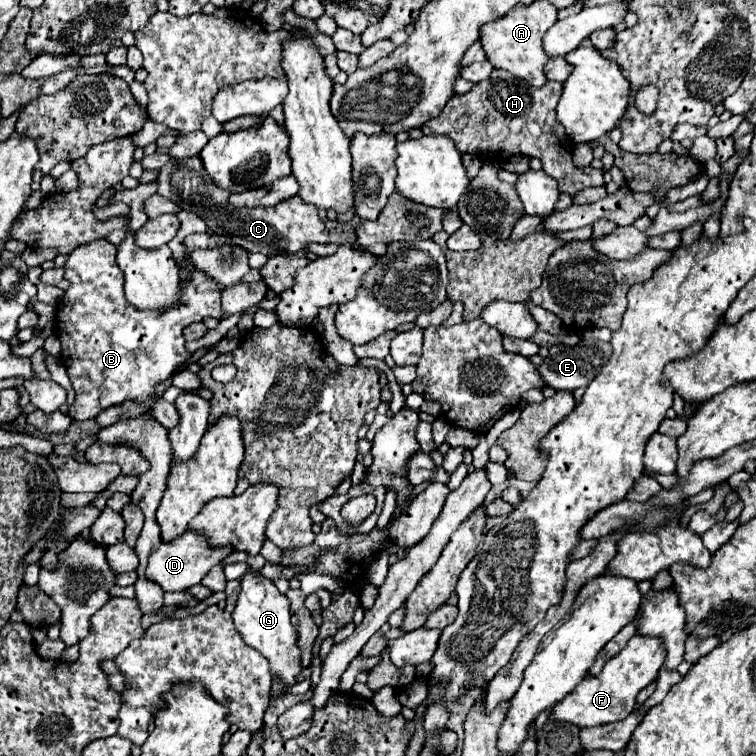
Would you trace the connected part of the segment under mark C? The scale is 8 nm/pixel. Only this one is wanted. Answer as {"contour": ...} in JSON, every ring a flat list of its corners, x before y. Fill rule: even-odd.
{"contour":[[200,156,170,160,160,170,156,184,160,196,170,198,172,192,172,200,184,206,184,210,200,214,200,218,204,218,204,222,208,224,208,230,220,236,228,236,236,246,248,252,262,252,266,256,274,256,276,252,298,252,312,242,328,242,328,232,318,216,316,206,306,204,300,196,294,196,292,200,282,200,280,204,270,208,238,208,228,204,230,194,226,190,220,190,212,182]]}

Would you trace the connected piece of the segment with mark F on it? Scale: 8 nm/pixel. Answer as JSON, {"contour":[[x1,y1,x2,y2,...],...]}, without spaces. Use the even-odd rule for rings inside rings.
{"contour":[[632,636,624,650,610,658,598,676,586,676,564,700,556,704,550,720,570,722,578,728,600,726,616,720,624,720,632,714,632,706,636,704,636,694,648,684,658,680,658,670,662,668,666,658,666,648,662,638,658,636]]}

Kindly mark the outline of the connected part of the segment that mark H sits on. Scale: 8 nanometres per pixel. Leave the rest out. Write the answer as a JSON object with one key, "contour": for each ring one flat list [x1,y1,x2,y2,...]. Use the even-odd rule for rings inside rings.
{"contour":[[496,68,488,80,478,82,470,92,452,96,444,112,438,118,428,120,420,130,424,134,448,136,460,154,474,154,482,160,506,160,518,154,534,156,542,162,544,172,558,182,558,190,566,194,576,194,588,186,604,186,604,170,592,166,576,168,572,164,572,142,564,128,556,124,560,92,562,84,558,82,546,82,542,88,534,88,518,76],[530,124,540,124,540,136,530,132]]}

